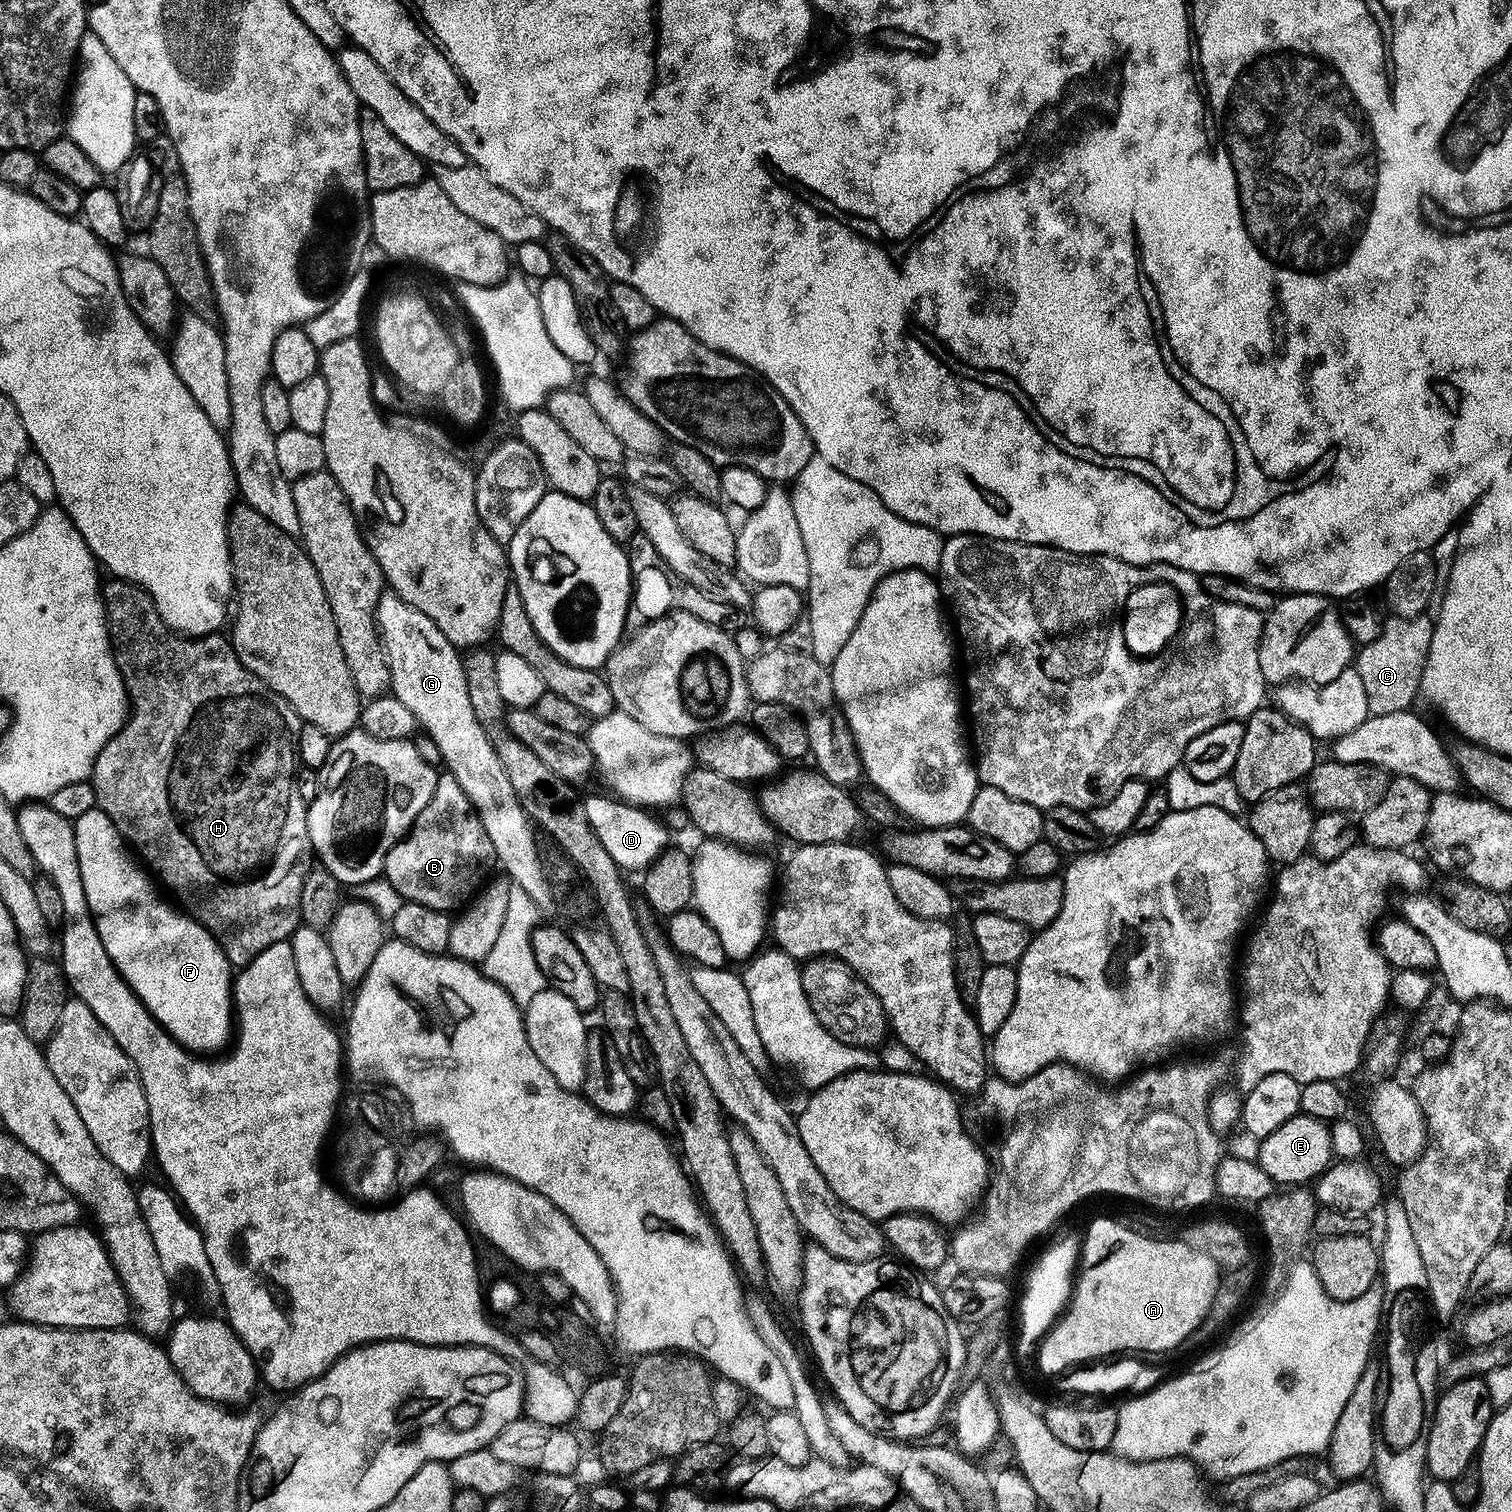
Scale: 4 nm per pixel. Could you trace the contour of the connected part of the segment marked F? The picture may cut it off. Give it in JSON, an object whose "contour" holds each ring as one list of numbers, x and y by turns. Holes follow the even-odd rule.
{"contour":[[97,806,86,810,82,818,74,821,74,827,82,886,86,890,88,908,96,915,96,929,100,931,106,954,152,1017,173,1040,197,1053,212,1054,208,1052,222,1047,228,1035,234,1032,234,992,230,987,230,976,228,980,230,960,221,941,199,919,191,920,156,900,151,882,132,865,124,837,102,809],[132,904,140,904,136,912,132,912]]}

